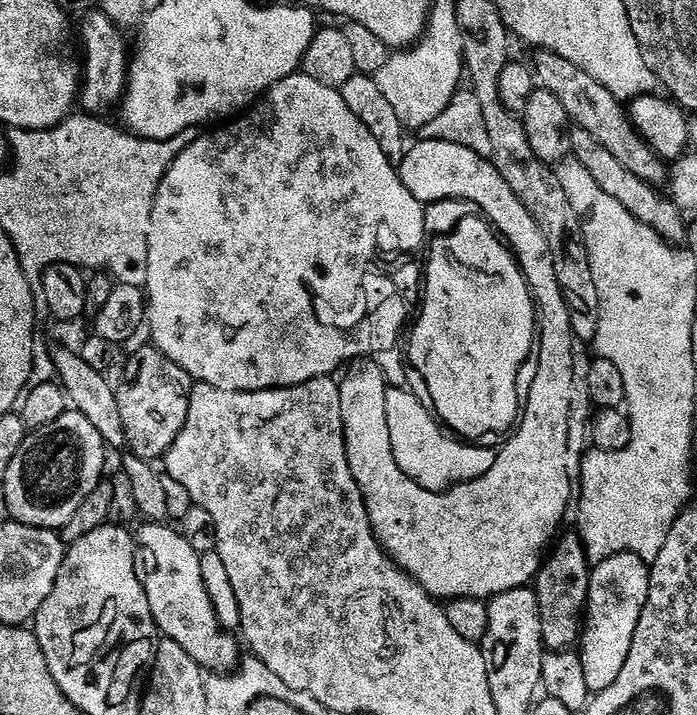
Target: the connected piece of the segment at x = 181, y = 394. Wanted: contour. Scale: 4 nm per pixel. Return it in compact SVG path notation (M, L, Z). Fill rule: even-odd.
M154 346L140 348L128 360L124 368L124 377L115 385L119 413L122 416L123 429L125 430L126 448L133 456L149 462L159 461L168 455L170 446L174 446L174 438L186 426L186 414L190 410L190 394L194 383L192 377L186 374L180 366L170 362Z

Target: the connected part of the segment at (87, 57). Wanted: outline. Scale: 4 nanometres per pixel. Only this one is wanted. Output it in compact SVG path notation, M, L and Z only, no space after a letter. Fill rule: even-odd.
M99 10L87 13L84 25L78 28L78 40L84 43L82 52L82 83L79 89L78 104L88 114L108 114L124 99L128 87L128 61L130 59L129 45L124 45L125 33L116 27L106 14Z

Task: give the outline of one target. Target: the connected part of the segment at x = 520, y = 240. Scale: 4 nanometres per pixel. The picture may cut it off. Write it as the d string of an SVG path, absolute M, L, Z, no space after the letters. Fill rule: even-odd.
M420 140L405 151L398 171L406 190L410 190L410 194L425 206L439 200L465 200L468 204L477 204L488 223L506 241L520 265L528 289L532 291L532 303L536 306L536 373L532 376L532 385L529 388L527 385L526 394L518 398L517 413L507 435L477 442L452 432L442 414L433 411L427 403L416 405L408 396L392 400L388 408L390 428L384 428L384 403L390 399L390 393L384 372L380 369L381 361L376 358L351 361L343 373L344 380L339 381L350 474L354 474L358 490L363 491L366 514L376 541L402 571L418 581L437 601L474 598L487 602L498 594L506 594L506 590L527 588L535 581L554 537L561 531L560 523L568 512L568 503L574 500L574 476L568 473L568 435L572 432L572 387L578 384L578 368L572 362L574 337L570 314L566 310L564 292L554 274L554 258L550 254L546 234L542 234L538 222L530 218L530 210L518 202L514 190L506 186L502 174L498 174L489 157L474 154L474 150L466 150L466 146L454 146L454 142ZM388 432L390 442L394 442L398 462L408 474L428 486L428 492L412 488L412 484L396 472L392 452L388 452Z

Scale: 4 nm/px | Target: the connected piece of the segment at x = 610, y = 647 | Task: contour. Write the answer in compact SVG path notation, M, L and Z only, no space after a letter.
M629 552L605 556L591 569L588 587L588 606L582 635L578 641L578 655L582 662L582 674L586 678L589 693L595 694L614 686L626 658L630 658L630 642L634 642L634 630L638 630L638 618L646 606L650 590L649 561Z

